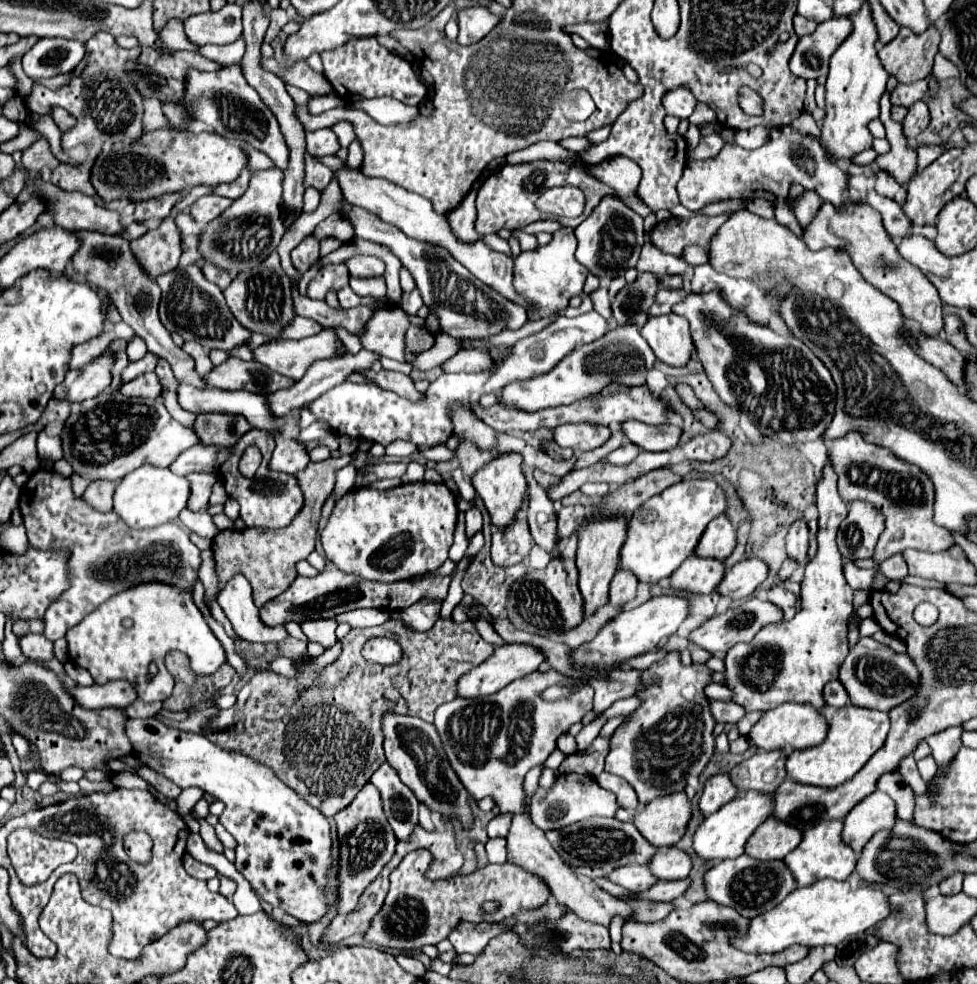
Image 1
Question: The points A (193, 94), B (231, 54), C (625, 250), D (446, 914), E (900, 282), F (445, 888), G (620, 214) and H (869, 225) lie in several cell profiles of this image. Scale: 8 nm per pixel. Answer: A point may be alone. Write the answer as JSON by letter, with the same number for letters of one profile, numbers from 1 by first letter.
{"A":1,"B":2,"C":3,"D":4,"E":5,"F":4,"G":3,"H":5}

